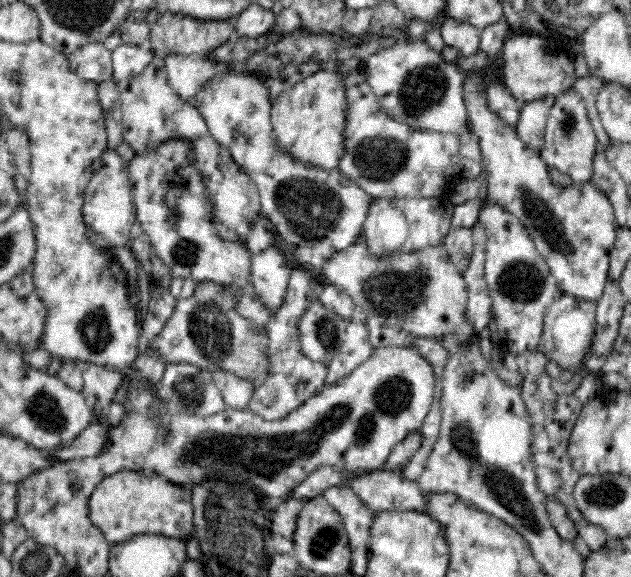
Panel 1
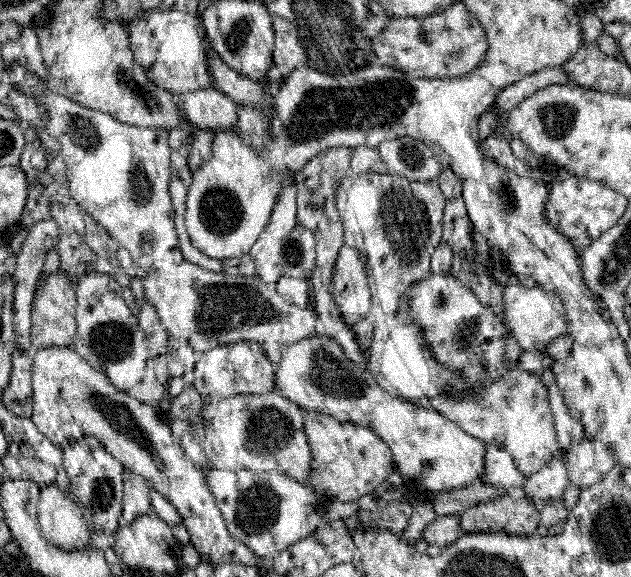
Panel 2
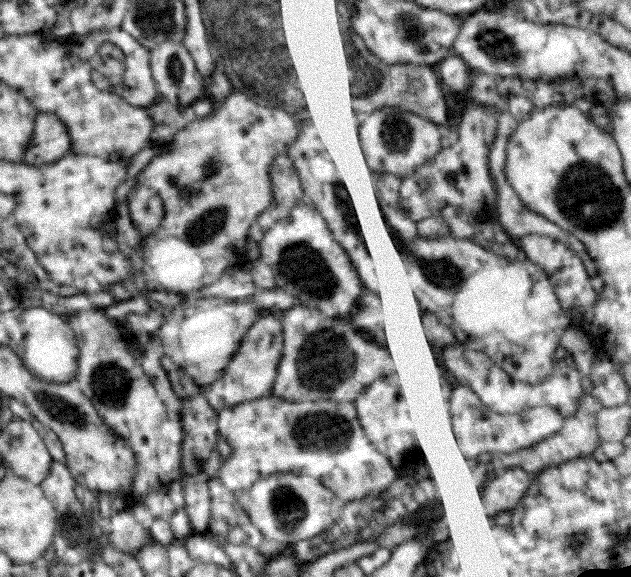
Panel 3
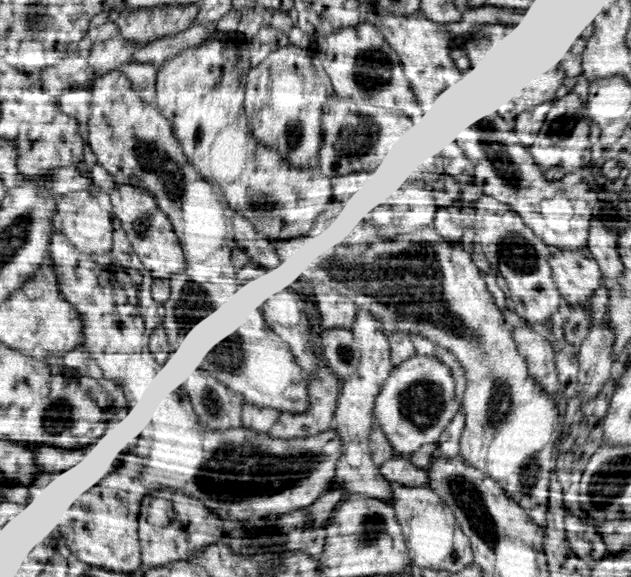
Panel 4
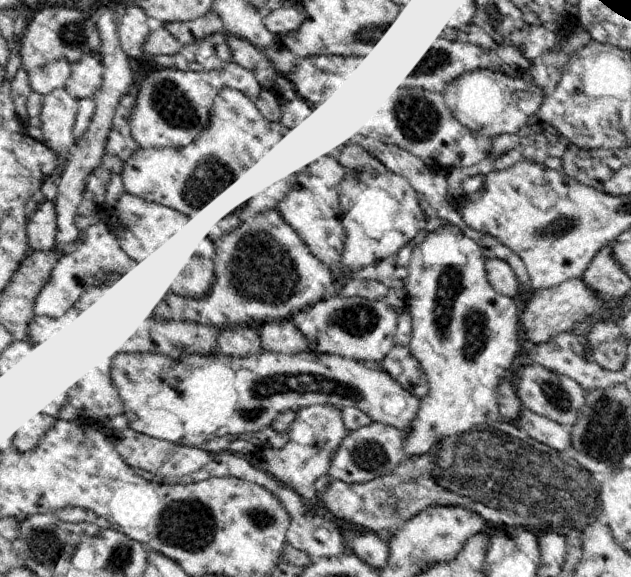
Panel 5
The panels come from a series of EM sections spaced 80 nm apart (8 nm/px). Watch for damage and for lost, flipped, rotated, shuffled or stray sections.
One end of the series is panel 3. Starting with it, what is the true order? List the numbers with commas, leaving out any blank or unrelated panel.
3, 5, 1, 2, 4

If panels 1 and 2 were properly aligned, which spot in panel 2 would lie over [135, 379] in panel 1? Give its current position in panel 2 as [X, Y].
[465, 160]

